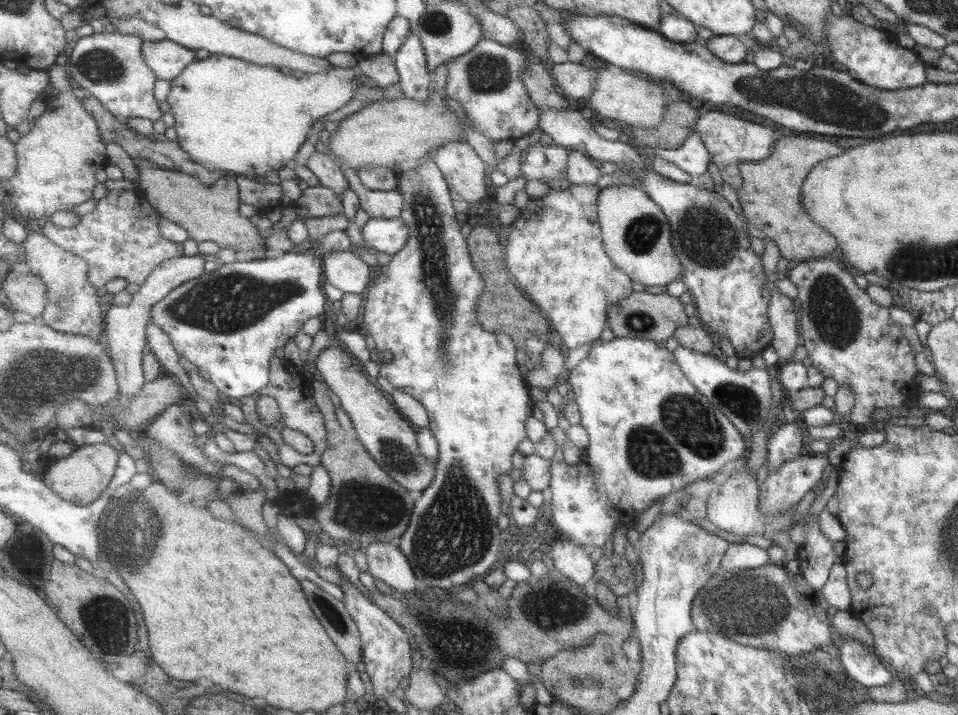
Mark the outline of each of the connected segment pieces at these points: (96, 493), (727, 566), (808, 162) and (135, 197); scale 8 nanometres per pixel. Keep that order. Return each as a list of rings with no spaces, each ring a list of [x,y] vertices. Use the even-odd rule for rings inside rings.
[[[95,443],[83,445],[74,452],[61,459],[46,459],[43,481],[65,500],[87,505],[95,502],[107,490],[109,484],[116,477],[119,465],[119,451],[109,443]]]
[[[729,544],[721,559],[719,569],[723,571],[752,568],[767,564],[767,551],[753,544]]]
[[[792,134],[778,137],[771,146],[771,154],[758,162],[739,162],[741,188],[737,188],[742,215],[750,237],[772,240],[781,257],[789,262],[821,258],[837,243],[831,233],[827,233],[809,219],[802,208],[801,184],[814,164],[826,158],[841,154],[844,149],[838,143],[821,140],[814,135]],[[803,136],[803,138],[799,138]]]
[[[141,188],[109,189],[97,202],[95,210],[83,216],[81,222],[73,228],[57,226],[49,220],[44,225],[43,232],[67,252],[87,260],[90,266],[89,282],[93,286],[104,287],[113,278],[124,278],[129,283],[143,285],[161,263],[183,256],[181,242],[172,242],[161,235],[159,224],[163,218],[165,216],[149,202]]]

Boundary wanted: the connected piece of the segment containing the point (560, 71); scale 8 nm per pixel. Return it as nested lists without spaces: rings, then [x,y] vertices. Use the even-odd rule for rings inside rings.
[[[580,63],[557,64],[552,69],[555,82],[565,97],[575,101],[590,98],[595,82],[595,68],[585,68]]]

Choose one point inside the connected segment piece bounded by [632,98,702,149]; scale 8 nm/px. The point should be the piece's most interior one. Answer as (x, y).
(679, 118)

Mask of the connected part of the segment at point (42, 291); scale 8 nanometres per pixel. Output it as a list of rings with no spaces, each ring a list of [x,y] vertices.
[[[11,271],[5,276],[3,289],[17,311],[35,317],[42,316],[47,308],[47,285],[41,277],[31,272],[23,276]]]

